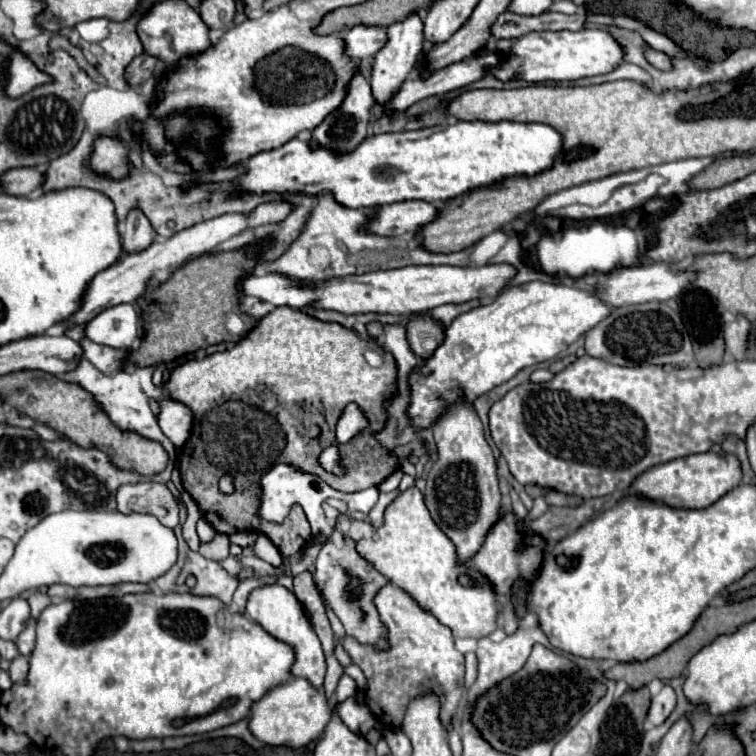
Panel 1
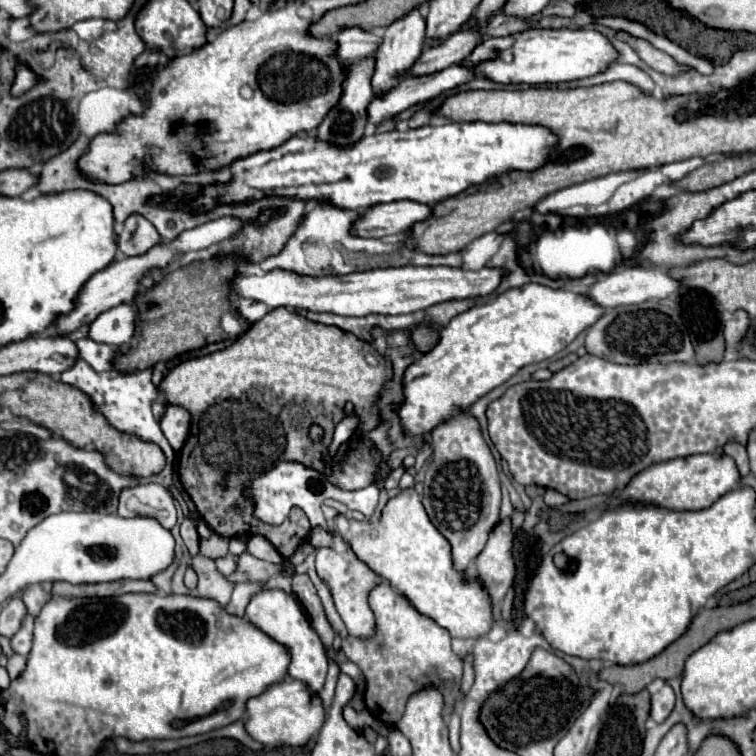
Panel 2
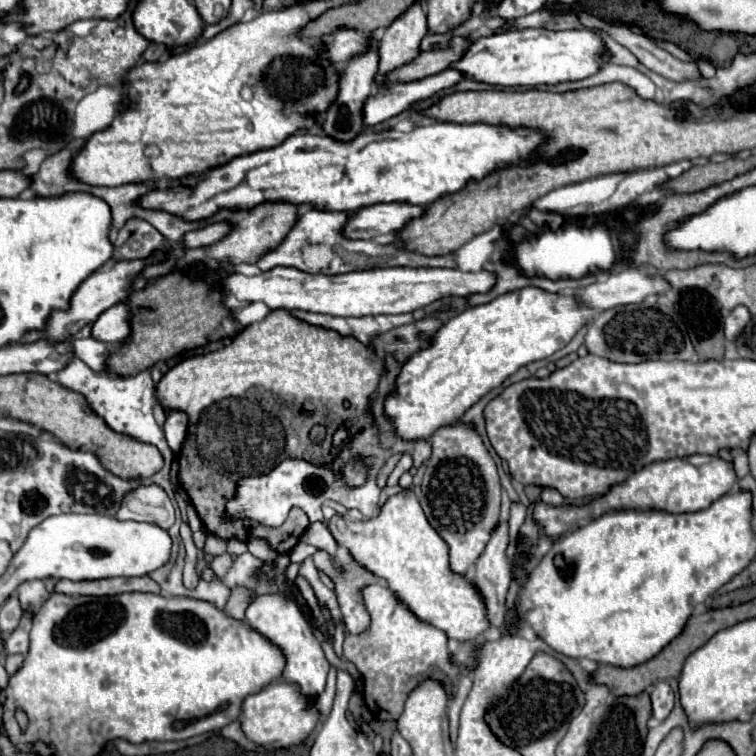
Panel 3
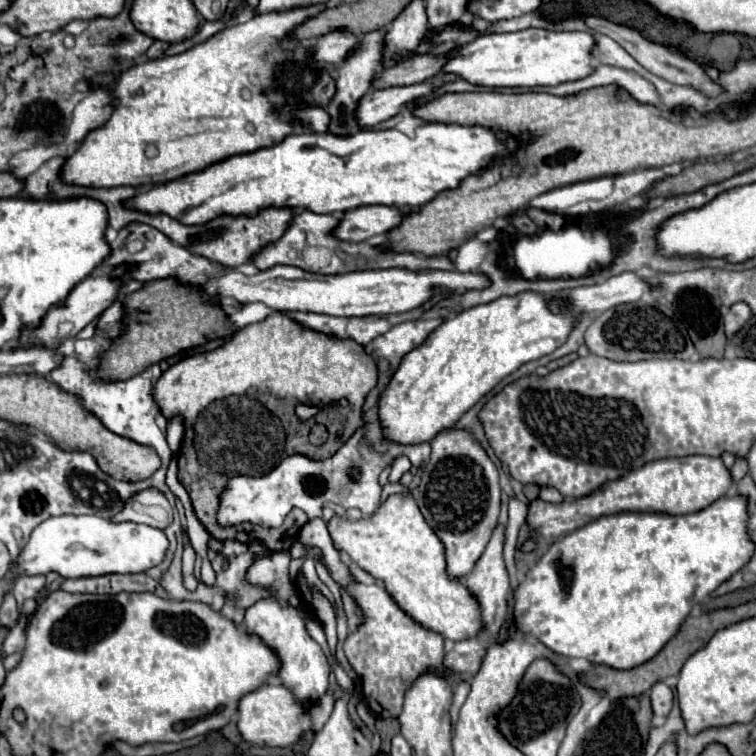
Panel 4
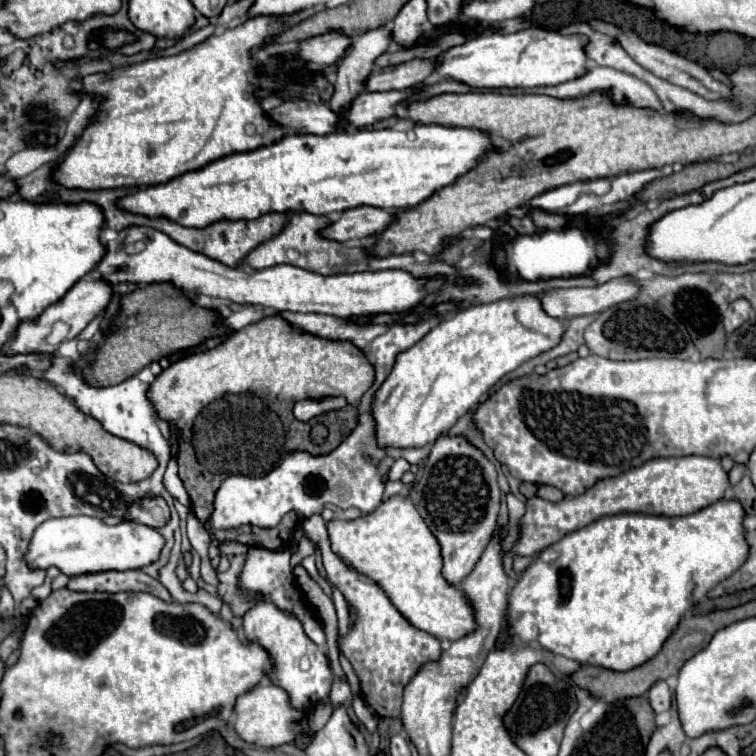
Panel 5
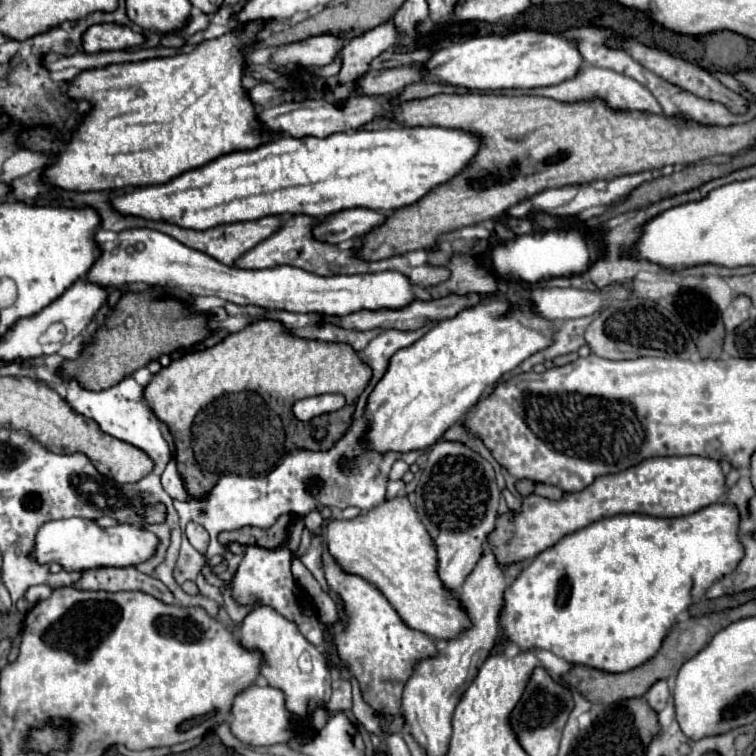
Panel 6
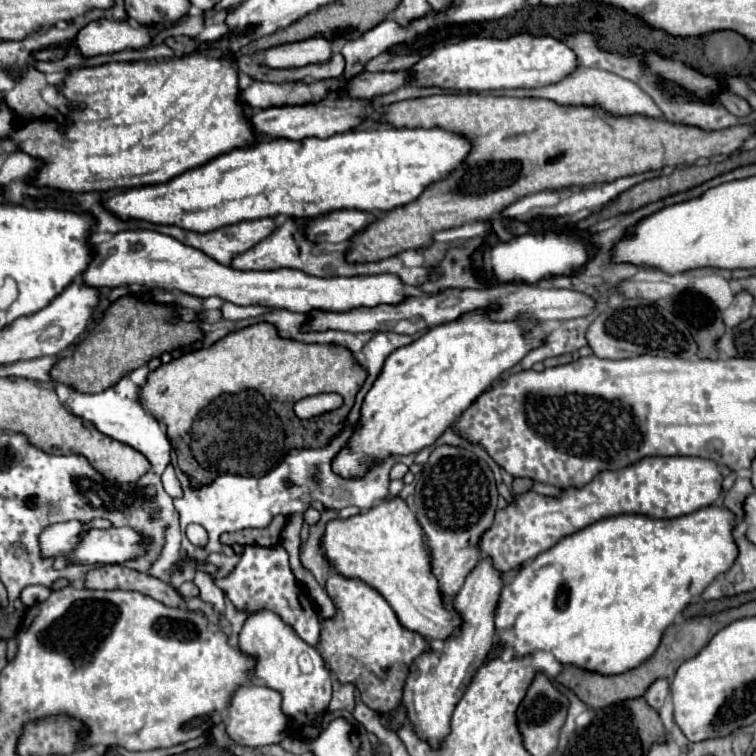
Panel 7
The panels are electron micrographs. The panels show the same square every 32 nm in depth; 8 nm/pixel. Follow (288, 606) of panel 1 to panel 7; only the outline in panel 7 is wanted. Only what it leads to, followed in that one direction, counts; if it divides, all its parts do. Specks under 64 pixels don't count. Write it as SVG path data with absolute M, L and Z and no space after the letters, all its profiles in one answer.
M258 610L246 618L238 636L238 646L244 654L256 660L254 676L262 678L268 688L282 694L282 710L292 718L294 736L314 740L320 732L320 728L314 724L314 718L316 714L326 712L332 698L332 678L330 672L326 678L326 666L318 648L298 638L294 628L282 622L282 618L278 618L278 614L272 610Z

